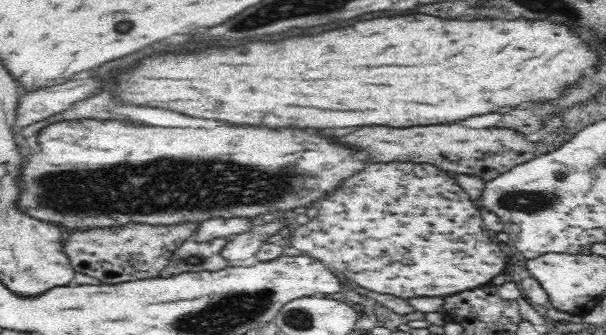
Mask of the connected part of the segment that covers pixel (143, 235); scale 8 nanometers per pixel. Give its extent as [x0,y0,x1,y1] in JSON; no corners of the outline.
[63,220,198,277]

